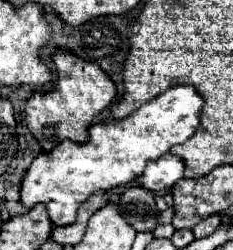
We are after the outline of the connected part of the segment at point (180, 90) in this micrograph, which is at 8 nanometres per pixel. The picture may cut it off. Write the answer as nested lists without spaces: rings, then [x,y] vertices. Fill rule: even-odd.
[[[176,85],[164,93],[160,93],[158,97],[150,99],[148,103],[144,103],[140,109],[136,109],[132,115],[128,115],[126,119],[120,121],[106,121],[106,123],[96,123],[92,125],[90,131],[90,141],[88,143],[70,143],[68,139],[62,141],[58,147],[54,147],[48,153],[40,153],[32,165],[28,167],[28,171],[22,177],[22,185],[20,185],[20,203],[26,209],[32,209],[34,205],[42,203],[46,205],[46,211],[50,215],[50,221],[56,227],[66,227],[70,223],[74,223],[76,219],[76,211],[80,207],[82,201],[86,201],[90,195],[100,193],[100,191],[110,191],[118,185],[130,183],[132,179],[140,177],[146,163],[154,161],[158,157],[162,157],[164,153],[170,151],[170,147],[184,143],[186,139],[190,139],[194,135],[194,129],[200,123],[200,111],[202,109],[202,97],[190,87],[190,85]]]

